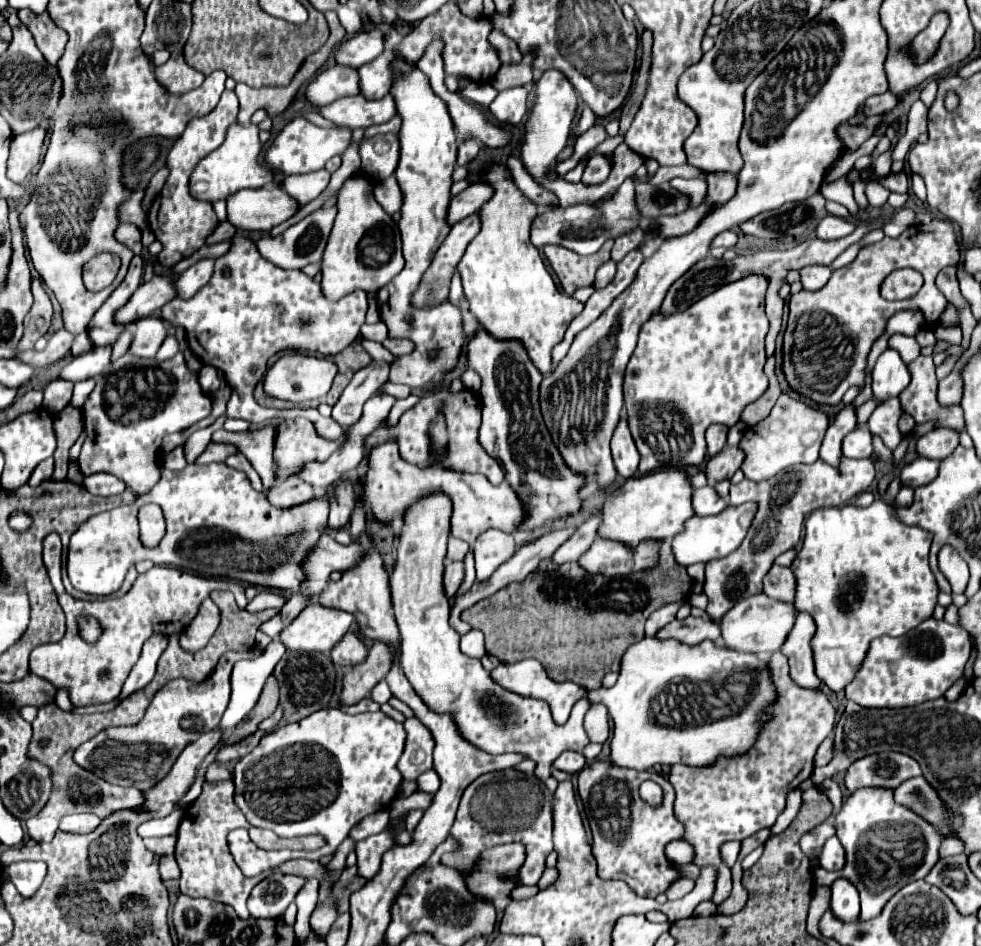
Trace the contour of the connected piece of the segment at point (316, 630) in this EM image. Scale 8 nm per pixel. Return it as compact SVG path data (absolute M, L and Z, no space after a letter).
M320 603L304 609L292 625L278 637L288 649L294 651L330 651L352 627L356 619L334 607Z

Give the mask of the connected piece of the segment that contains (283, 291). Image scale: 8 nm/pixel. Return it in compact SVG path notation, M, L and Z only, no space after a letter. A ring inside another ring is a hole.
M236 235L232 239L232 249L216 259L216 269L210 283L192 299L174 299L166 303L160 313L164 321L186 329L188 345L204 365L224 371L232 389L226 417L244 419L252 425L260 425L274 417L306 417L312 421L320 437L336 441L346 433L342 425L334 419L322 417L318 409L276 411L260 407L254 401L253 392L267 370L268 359L280 351L320 353L324 357L334 357L344 347L352 345L366 317L364 291L354 291L340 301L328 301L320 291L320 283L312 277L302 271L286 271L276 267L256 251L252 239ZM224 267L228 267L228 275L222 273Z

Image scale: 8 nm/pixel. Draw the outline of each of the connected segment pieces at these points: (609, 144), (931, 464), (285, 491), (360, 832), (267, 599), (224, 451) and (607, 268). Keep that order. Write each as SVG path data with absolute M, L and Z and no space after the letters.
M618 135L613 138L607 136L606 139L601 144L599 144L597 147L590 151L589 155L590 157L593 157L594 155L598 154L612 153L614 152L616 147L620 145L623 141L624 137L621 135Z
M918 457L914 463L906 465L900 471L902 485L920 487L920 485L926 485L926 483L932 483L932 479L936 479L936 475L938 475L938 469L940 469L940 461Z
M292 477L284 483L278 483L276 487L272 487L268 491L268 501L280 509L290 509L290 507L302 505L302 503L308 503L314 497L316 497L314 487L310 483L304 483L298 477Z
M388 809L378 811L376 815L368 815L368 819L362 819L362 821L350 831L350 839L352 839L354 843L358 843L358 841L362 841L362 839L366 839L366 837L370 837L370 835L376 835L376 833L380 833L380 831L386 829L388 821L390 821Z
M262 591L258 593L250 603L248 603L248 611L250 613L258 613L262 609L270 609L270 607L282 607L286 603L286 599L282 595L276 595L276 593L270 593L270 591Z
M210 443L206 451L196 459L196 463L214 463L214 461L224 461L228 455L234 455L238 449L236 445L226 445L226 443Z
M608 261L608 263L604 263L604 265L598 269L598 273L596 273L594 289L602 289L602 287L606 287L606 285L612 281L614 273L616 273L616 263L614 263L614 261Z

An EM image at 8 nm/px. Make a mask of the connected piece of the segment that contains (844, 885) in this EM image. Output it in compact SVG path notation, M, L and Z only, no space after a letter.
M838 877L830 889L834 915L842 921L854 921L860 915L860 897L856 887L848 879Z

